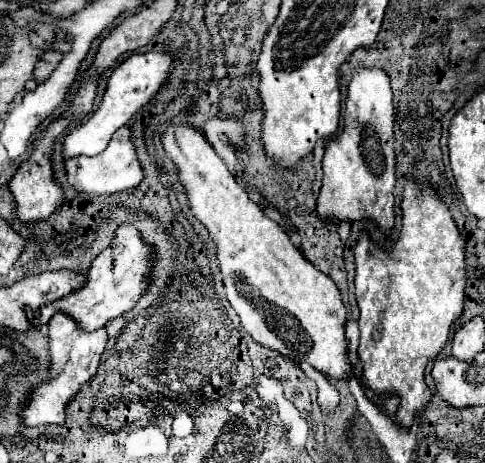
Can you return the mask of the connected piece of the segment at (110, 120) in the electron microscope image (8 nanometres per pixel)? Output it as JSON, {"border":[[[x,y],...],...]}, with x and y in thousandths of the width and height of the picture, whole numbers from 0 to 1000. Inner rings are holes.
{"border":[[[303,110],[303,114],[278,114],[266,127],[258,127],[225,166],[221,192],[212,201],[212,218],[204,235],[188,248],[188,257],[171,270],[163,270],[151,287],[134,296],[130,326],[134,339],[159,339],[159,335],[200,335],[208,330],[221,313],[233,287],[262,270],[262,261],[299,227],[315,218],[324,197],[340,184],[344,162],[353,158],[353,136],[357,123],[336,110]]]}

